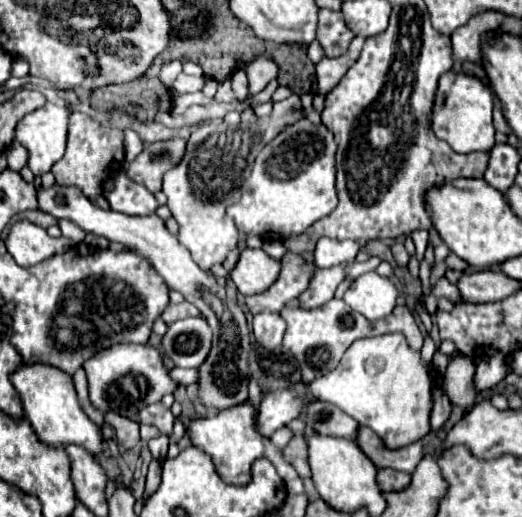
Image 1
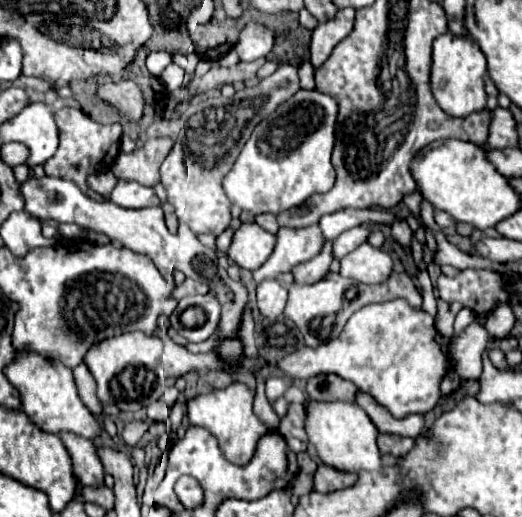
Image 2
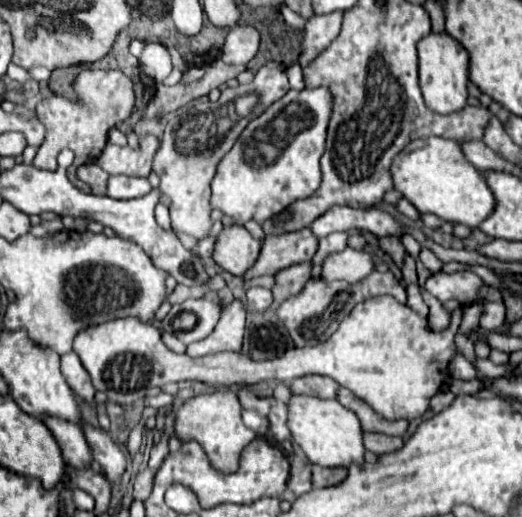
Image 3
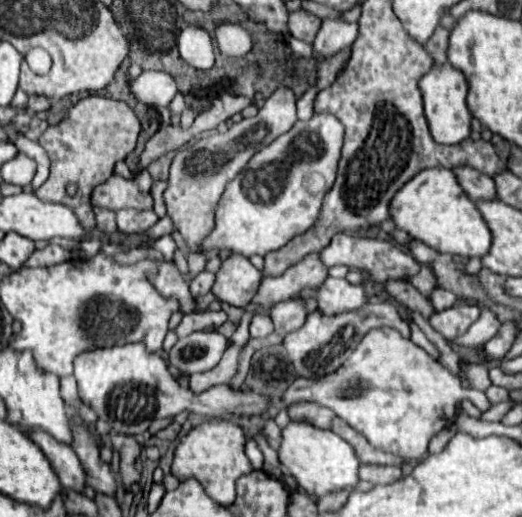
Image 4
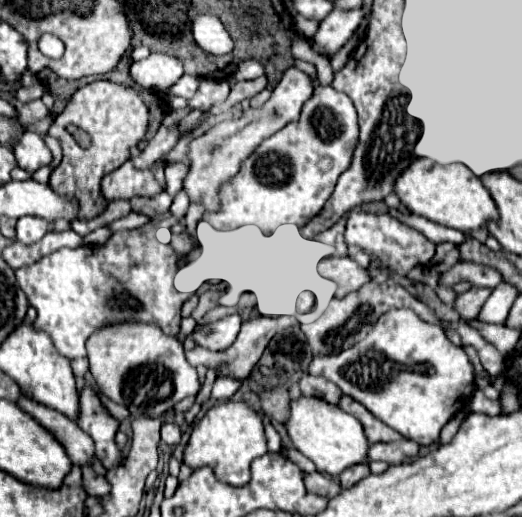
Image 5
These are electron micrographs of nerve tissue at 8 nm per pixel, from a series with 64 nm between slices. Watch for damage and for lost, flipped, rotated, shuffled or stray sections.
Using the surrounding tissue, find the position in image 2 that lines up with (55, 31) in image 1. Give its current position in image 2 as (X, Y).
(44, 29)

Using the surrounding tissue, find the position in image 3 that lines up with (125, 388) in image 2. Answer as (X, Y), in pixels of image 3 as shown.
(118, 379)

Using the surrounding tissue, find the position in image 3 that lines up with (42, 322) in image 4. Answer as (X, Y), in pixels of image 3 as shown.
(38, 293)

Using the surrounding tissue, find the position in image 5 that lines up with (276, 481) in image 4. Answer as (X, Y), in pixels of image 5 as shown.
(293, 463)

